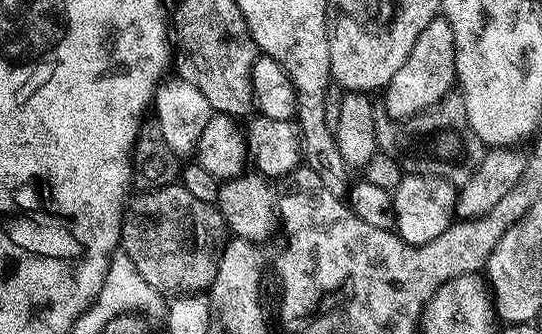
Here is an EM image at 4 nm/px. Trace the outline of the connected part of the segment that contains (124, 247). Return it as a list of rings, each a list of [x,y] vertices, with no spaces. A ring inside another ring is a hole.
[[[178,182],[137,194],[127,203],[123,213],[119,240],[121,251],[128,254],[144,282],[152,286],[155,293],[168,292],[168,295],[175,296],[207,291],[215,280],[219,258],[226,244],[226,227],[217,207],[193,197]]]

